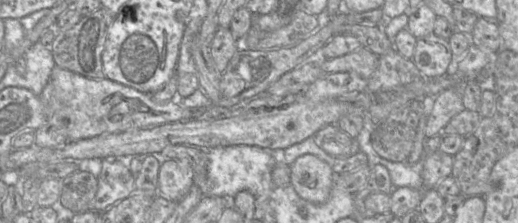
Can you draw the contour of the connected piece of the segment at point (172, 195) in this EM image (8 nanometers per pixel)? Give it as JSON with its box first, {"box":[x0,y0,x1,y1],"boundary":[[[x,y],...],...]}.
{"box":[158,159,194,202],"boundary":[[[168,159],[162,163],[158,176],[158,194],[177,202],[194,185],[194,172],[184,160]]]}

